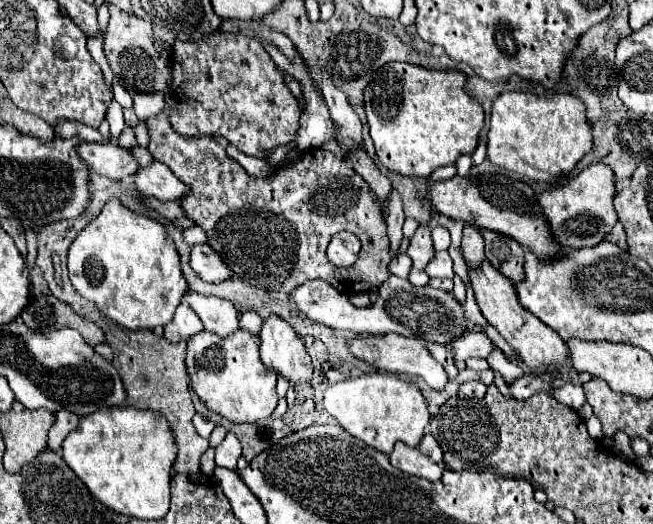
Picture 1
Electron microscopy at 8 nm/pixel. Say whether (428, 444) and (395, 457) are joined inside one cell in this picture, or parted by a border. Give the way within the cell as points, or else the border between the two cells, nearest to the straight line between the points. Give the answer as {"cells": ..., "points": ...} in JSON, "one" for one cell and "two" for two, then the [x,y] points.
{"cells":"two","points":[[418,447],[419,451],[421,451],[423,455],[429,457],[431,461],[440,464],[443,463]]}

